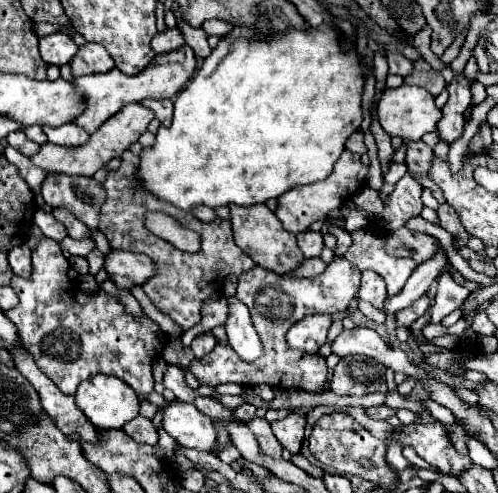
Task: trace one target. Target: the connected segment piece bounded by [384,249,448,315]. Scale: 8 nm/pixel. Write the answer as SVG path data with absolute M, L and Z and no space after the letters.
M442 249L438 255L434 255L432 259L420 263L414 273L408 277L402 293L394 295L394 297L388 297L386 299L386 307L384 307L384 313L386 315L394 315L398 313L400 309L412 305L416 299L420 299L432 285L432 281L444 271L444 267L448 265L448 253L446 249Z

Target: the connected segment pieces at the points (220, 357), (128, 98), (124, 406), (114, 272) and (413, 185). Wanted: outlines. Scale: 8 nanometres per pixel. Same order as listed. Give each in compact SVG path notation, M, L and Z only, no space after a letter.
M334 257L328 263L328 269L312 279L292 279L292 277L278 277L274 271L254 267L252 271L240 275L236 297L250 309L252 323L262 337L264 355L258 361L244 362L230 345L217 343L216 347L192 361L192 373L202 385L216 387L220 383L238 383L242 387L256 387L256 385L270 385L276 391L288 389L302 389L308 393L318 393L326 379L328 367L324 357L308 355L298 349L290 349L286 345L286 331L306 315L314 313L344 313L350 301L356 297L360 285L360 271L350 265L344 257Z
M182 45L176 51L164 53L164 55L154 55L154 61L142 69L138 75L126 75L120 69L110 69L108 73L96 73L96 75L84 75L76 77L74 85L78 93L86 97L86 113L82 113L74 123L80 125L84 131L94 133L104 121L108 121L114 113L118 113L124 105L132 101L142 101L142 99L172 99L184 85L186 81L194 75L196 69L196 57L194 51L188 45Z
M98 375L82 381L74 397L78 409L98 429L122 429L138 415L138 395L116 377Z
M110 251L104 259L104 269L108 271L110 279L124 289L130 291L136 285L144 285L150 277L154 277L156 265L148 255L132 253L132 251Z
M408 173L396 183L396 189L386 197L384 211L380 213L380 221L388 231L402 227L410 217L420 215L422 201L420 201L422 185L414 181Z

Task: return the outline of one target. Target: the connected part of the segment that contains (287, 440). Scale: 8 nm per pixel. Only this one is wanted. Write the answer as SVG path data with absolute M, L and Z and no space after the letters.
M292 413L286 419L274 421L272 431L276 439L282 443L284 449L290 453L298 453L304 441L304 427L306 427L306 417L300 413Z

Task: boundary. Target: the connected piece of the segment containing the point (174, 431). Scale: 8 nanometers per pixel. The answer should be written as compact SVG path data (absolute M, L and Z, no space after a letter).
M172 401L164 409L164 429L170 437L174 437L182 447L214 451L216 449L216 429L210 417L202 415L194 405Z

